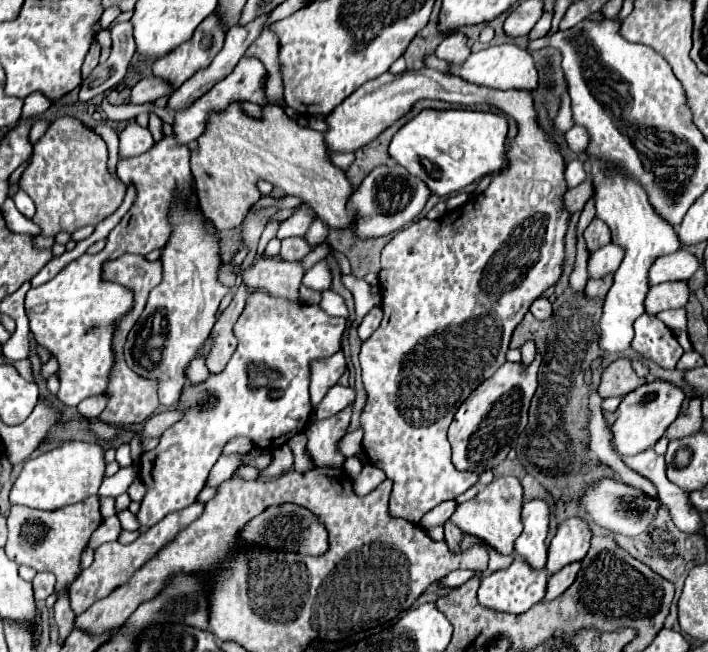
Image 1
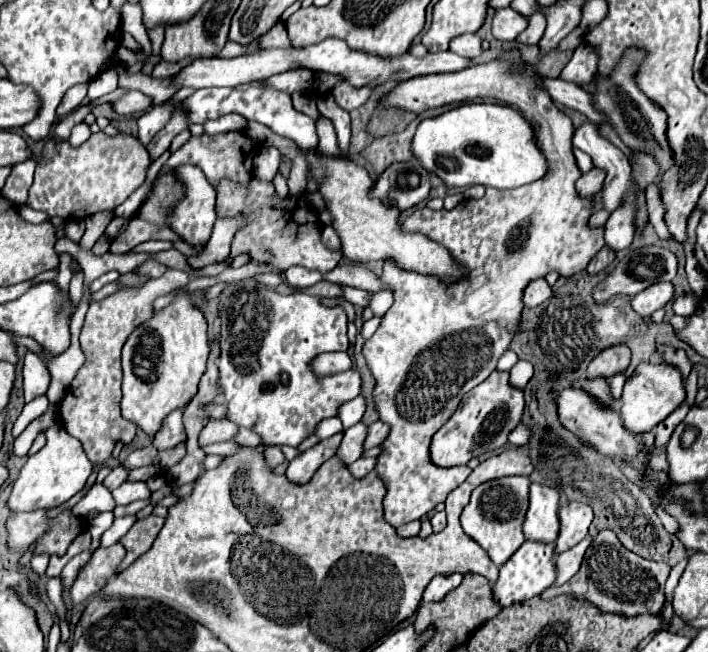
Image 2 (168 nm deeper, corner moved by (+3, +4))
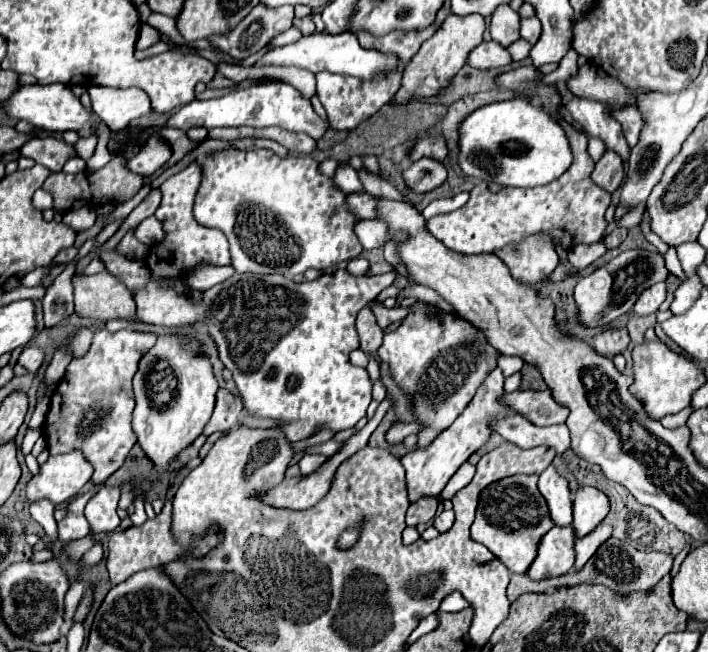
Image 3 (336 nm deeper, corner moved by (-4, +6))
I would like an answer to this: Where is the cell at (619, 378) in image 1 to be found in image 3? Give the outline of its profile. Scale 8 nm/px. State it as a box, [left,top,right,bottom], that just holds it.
[594,327,630,357]

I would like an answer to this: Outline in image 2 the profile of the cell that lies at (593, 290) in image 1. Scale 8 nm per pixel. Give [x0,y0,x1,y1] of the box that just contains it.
[587,247,615,275]

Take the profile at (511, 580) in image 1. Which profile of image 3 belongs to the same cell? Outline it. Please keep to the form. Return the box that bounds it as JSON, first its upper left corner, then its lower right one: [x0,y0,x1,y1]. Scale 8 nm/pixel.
[528,527,576,581]

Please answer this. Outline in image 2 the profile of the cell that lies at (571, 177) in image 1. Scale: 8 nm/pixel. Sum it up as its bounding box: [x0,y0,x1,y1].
[575,149,593,173]

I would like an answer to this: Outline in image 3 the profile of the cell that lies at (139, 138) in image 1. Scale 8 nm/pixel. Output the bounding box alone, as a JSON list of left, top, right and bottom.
[170,81,328,139]

